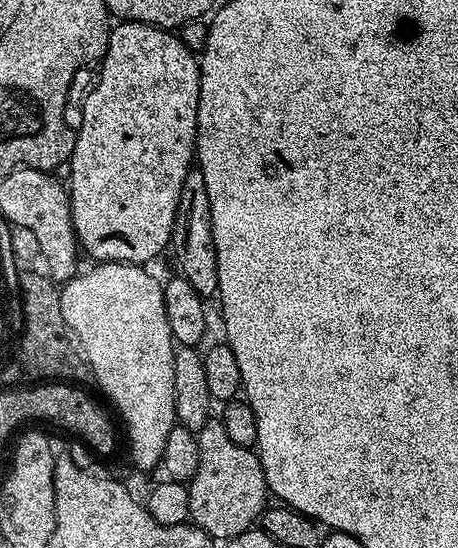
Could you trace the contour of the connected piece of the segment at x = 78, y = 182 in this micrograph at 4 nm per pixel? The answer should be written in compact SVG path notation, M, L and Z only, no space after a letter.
M122 21L117 24L110 32L110 40L106 46L106 54L100 60L102 72L98 75L98 80L94 83L94 88L86 95L86 100L82 103L82 124L77 124L76 134L74 136L74 152L70 154L68 160L68 168L70 167L70 183L68 182L68 194L70 196L70 212L72 213L72 221L74 222L74 232L78 235L78 245L83 252L86 251L98 263L137 263L139 265L149 264L149 259L154 259L162 250L171 246L174 238L174 222L176 221L176 205L180 205L180 189L184 185L184 177L192 170L192 164L196 159L196 144L198 142L198 94L200 93L200 70L199 60L196 58L195 52L187 47L181 38L173 30L165 27L153 27L147 23L132 23Z

